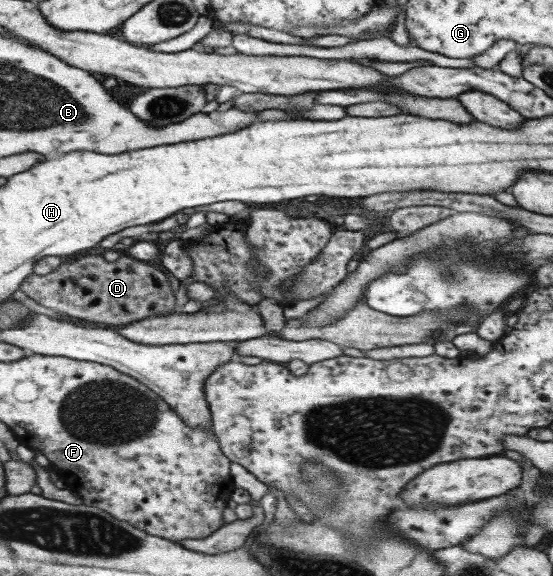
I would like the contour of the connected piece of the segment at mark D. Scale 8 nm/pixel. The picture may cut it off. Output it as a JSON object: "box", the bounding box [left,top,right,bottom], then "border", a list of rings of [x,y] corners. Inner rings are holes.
{"box":[19,255,176,326],"border":[[[85,255],[72,263],[62,263],[47,275],[31,273],[19,290],[39,305],[99,325],[117,326],[155,316],[171,311],[176,302],[167,274],[130,255],[115,261],[107,261],[101,255]]]}

